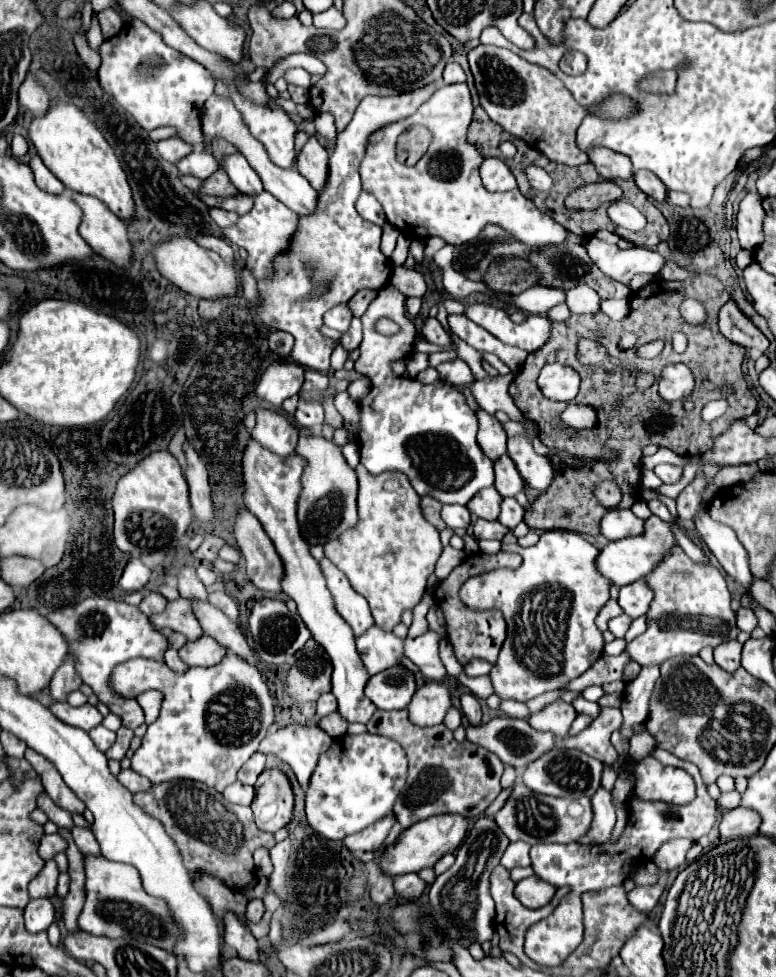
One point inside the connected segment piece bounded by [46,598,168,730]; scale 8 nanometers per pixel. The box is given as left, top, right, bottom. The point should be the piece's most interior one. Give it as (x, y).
(102, 633)

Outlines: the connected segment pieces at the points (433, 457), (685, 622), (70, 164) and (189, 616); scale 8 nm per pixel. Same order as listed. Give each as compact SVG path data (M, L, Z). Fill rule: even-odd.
M386 284L378 296L372 300L368 310L362 316L364 326L364 340L360 344L360 358L356 364L356 370L370 378L372 388L366 398L360 400L360 464L366 466L366 470L374 476L382 472L402 472L408 476L410 484L418 492L418 496L432 496L442 504L466 504L476 492L494 486L494 462L484 456L476 442L478 432L478 420L476 414L468 408L464 394L460 394L456 388L452 388L448 382L434 382L434 384L422 384L418 380L400 378L392 372L391 362L401 358L407 358L414 351L414 334L416 328L406 316L406 296L400 294L392 284ZM380 318L390 318L392 322L400 324L400 332L386 336L376 330L376 324Z
M674 546L658 566L644 576L644 582L654 592L646 614L648 628L626 646L628 656L640 666L660 666L664 660L676 656L698 656L708 644L716 648L722 642L736 640L740 630L736 626L736 614L730 608L731 594L725 577L710 562L698 564L690 560L680 546Z
M68 102L52 104L44 116L36 116L30 122L28 138L42 162L58 176L58 180L62 180L62 184L66 184L68 190L96 196L120 218L132 216L132 192L126 174L112 146L106 142L96 124L90 122L84 112L80 112L78 106Z
M184 598L168 602L166 610L162 614L152 616L150 622L160 626L160 628L172 628L174 632L184 634L188 640L196 640L204 634L200 624L196 622L196 616L190 610L188 600L184 600Z

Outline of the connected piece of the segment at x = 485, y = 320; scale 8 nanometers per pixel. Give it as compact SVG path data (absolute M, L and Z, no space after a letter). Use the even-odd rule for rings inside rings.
M486 302L468 304L464 316L486 328L500 342L522 348L526 352L544 346L550 338L550 320L546 316L532 314L522 324L514 324L504 308Z

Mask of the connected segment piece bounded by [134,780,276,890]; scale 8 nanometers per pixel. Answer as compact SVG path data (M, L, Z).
M170 780L154 784L148 792L134 794L150 816L162 822L164 830L182 848L184 864L190 872L208 872L230 888L244 888L254 880L252 854L258 846L272 848L274 836L256 828L250 806L238 806L224 800L214 788L194 780Z

